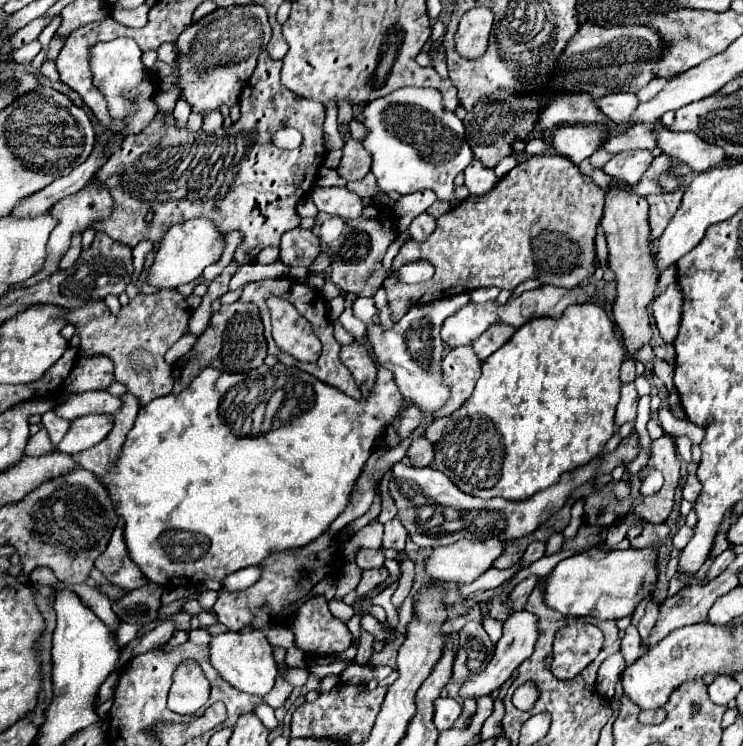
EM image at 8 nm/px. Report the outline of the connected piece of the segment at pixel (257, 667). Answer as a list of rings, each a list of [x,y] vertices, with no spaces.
[[[263,632],[217,634],[217,636],[213,636],[213,640],[209,644],[209,652],[211,652],[211,664],[239,692],[247,692],[253,696],[265,696],[275,686],[279,670],[277,670],[277,662],[273,656],[273,648],[267,642]]]

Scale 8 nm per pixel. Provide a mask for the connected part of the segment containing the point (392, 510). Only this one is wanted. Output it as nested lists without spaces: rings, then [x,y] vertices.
[[[389,470],[385,473],[384,477],[380,482],[380,491],[381,491],[381,511],[378,515],[378,521],[382,524],[391,520],[397,515],[397,508],[393,499],[391,498],[388,490],[389,482],[392,478],[392,471]]]

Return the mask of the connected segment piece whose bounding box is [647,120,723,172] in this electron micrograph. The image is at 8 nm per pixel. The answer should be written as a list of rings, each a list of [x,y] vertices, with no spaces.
[[[655,120],[647,126],[655,132],[657,146],[673,160],[689,164],[693,172],[705,172],[711,166],[723,162],[723,150],[711,146],[709,142],[703,142],[697,134],[669,130],[661,120]]]

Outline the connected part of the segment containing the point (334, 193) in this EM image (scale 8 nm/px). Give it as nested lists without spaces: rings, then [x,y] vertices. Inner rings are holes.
[[[345,186],[331,188],[315,188],[311,194],[319,212],[327,212],[331,216],[339,216],[343,220],[359,218],[363,210],[363,200],[359,194],[349,192]]]

